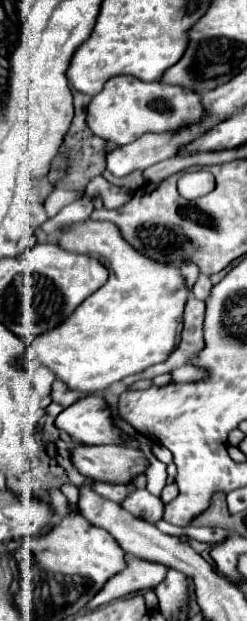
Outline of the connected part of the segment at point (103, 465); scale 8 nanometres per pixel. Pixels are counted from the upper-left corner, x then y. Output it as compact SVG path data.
M79 446L73 450L73 462L79 468L81 474L85 474L91 480L101 480L101 482L111 482L111 484L127 484L139 474L145 474L149 460L141 450L127 448L127 446Z

